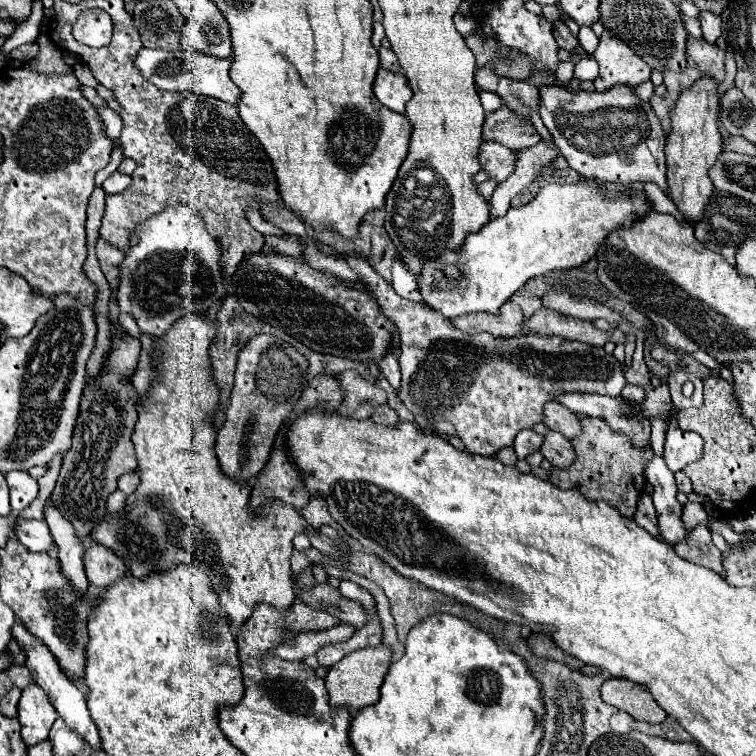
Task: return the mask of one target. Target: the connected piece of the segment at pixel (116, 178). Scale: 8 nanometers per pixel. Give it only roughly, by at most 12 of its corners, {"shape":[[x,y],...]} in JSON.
{"shape":[[114,172],[104,181],[106,194],[128,188],[130,176]]}

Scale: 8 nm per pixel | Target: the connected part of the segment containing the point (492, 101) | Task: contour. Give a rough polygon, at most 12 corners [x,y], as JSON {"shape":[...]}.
{"shape":[[480,92],[486,112],[494,112],[504,104],[496,92]]}

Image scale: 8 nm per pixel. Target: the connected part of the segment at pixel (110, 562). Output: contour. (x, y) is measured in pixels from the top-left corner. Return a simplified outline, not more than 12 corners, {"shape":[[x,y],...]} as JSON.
{"shape":[[104,544],[84,552],[86,576],[100,590],[126,574],[124,560]]}

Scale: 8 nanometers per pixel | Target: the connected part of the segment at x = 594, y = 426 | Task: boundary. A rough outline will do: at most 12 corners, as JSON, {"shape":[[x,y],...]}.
{"shape":[[578,416],[578,460],[552,484],[632,518],[652,452]]}

